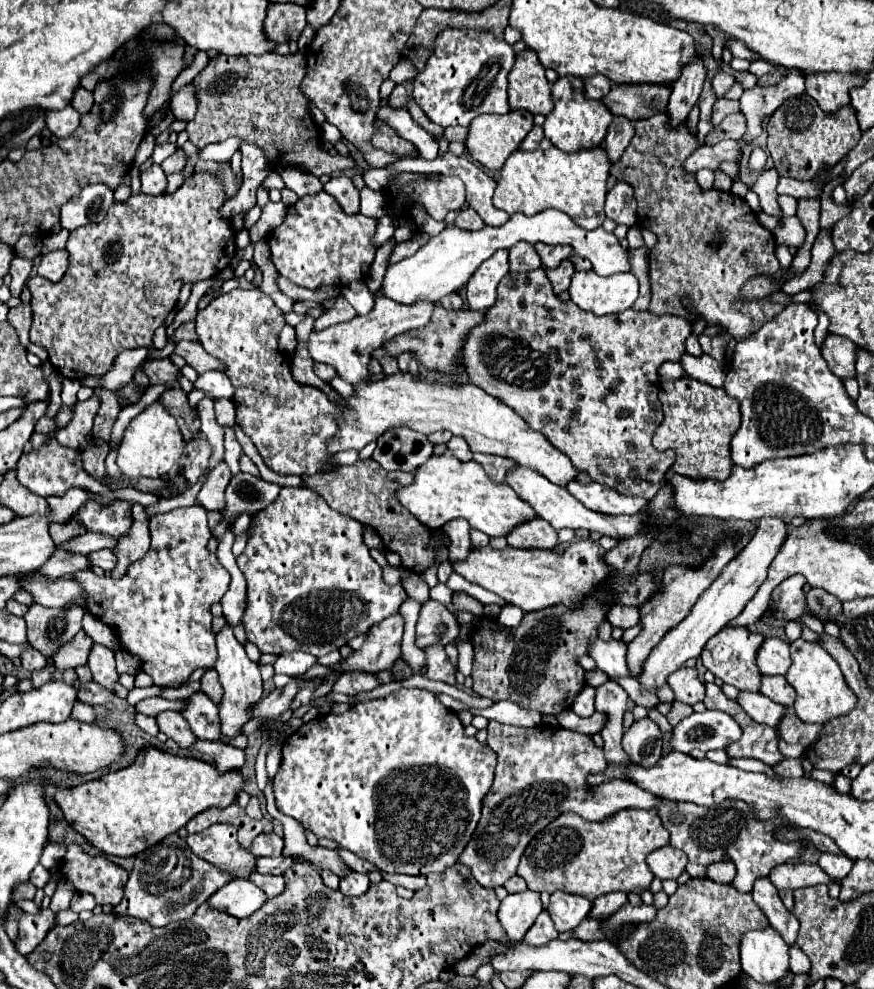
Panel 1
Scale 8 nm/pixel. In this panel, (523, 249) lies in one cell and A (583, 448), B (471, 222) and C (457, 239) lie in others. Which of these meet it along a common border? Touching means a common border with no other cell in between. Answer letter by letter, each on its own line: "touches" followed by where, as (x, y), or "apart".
A: touches (526, 271)
B: apart
C: touches (520, 241)

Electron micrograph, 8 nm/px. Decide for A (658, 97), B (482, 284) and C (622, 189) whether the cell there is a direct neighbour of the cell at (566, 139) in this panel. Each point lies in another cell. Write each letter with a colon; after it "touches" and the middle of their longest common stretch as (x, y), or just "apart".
A: touches (607, 108)
B: apart
C: apart

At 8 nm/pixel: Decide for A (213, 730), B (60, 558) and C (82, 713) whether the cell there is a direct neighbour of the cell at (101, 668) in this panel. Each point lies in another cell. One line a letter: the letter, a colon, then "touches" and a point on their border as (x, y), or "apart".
A: apart
B: apart
C: apart

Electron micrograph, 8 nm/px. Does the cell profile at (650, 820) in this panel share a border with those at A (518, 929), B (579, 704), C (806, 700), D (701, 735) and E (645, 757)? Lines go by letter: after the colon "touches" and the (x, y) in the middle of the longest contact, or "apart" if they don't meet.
A: touches (533, 890)
B: apart
C: apart
D: apart
E: apart

